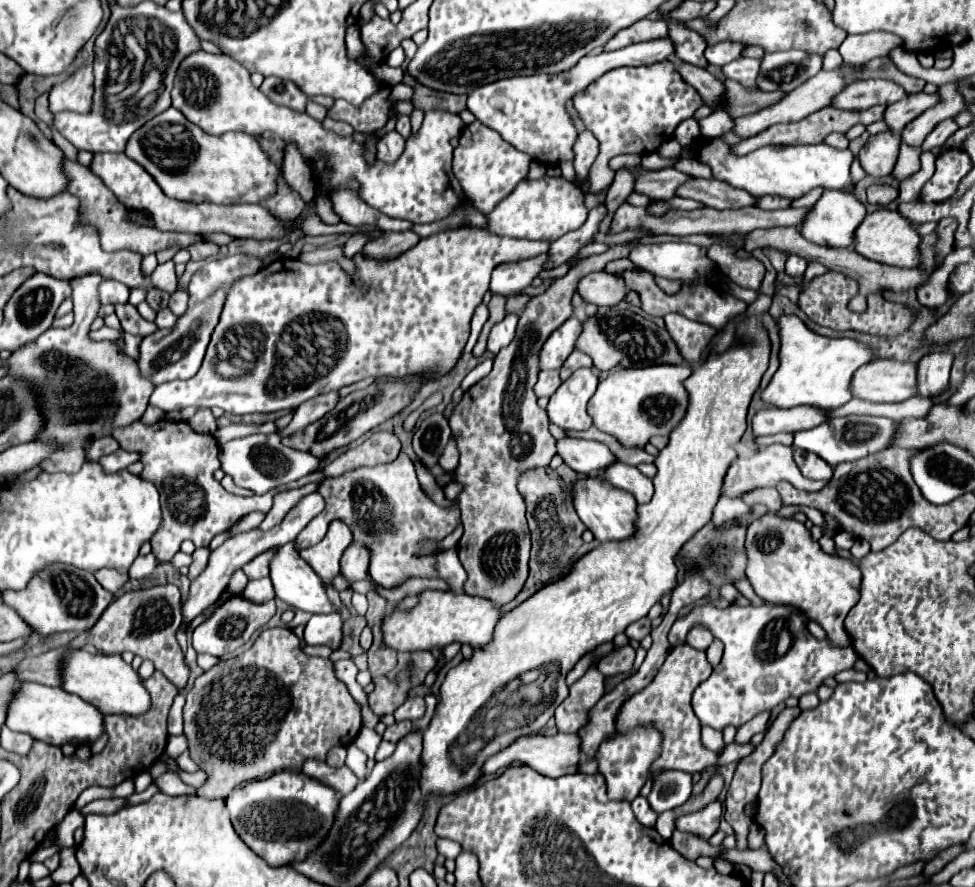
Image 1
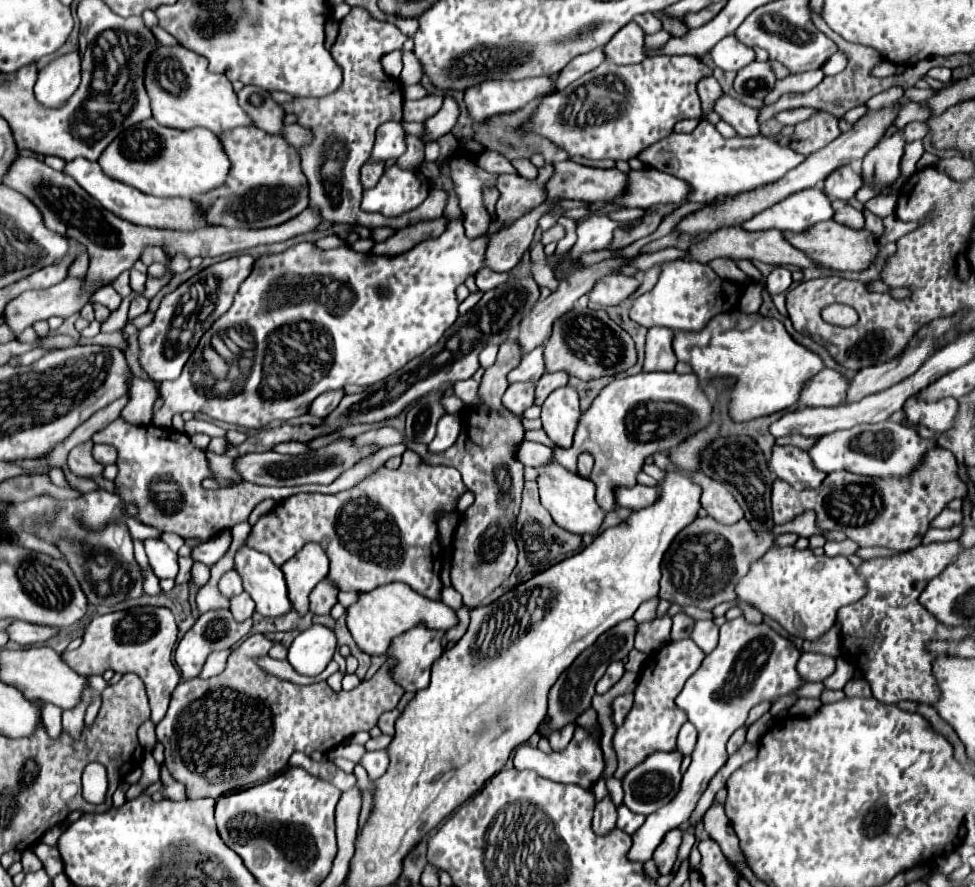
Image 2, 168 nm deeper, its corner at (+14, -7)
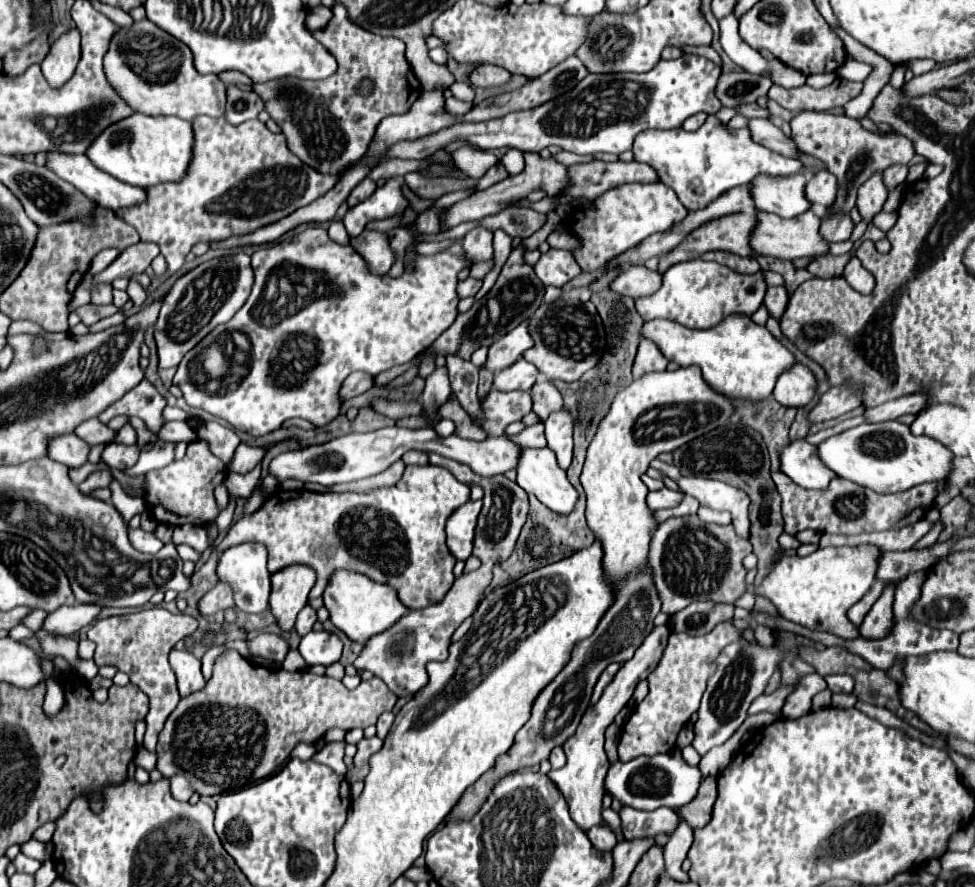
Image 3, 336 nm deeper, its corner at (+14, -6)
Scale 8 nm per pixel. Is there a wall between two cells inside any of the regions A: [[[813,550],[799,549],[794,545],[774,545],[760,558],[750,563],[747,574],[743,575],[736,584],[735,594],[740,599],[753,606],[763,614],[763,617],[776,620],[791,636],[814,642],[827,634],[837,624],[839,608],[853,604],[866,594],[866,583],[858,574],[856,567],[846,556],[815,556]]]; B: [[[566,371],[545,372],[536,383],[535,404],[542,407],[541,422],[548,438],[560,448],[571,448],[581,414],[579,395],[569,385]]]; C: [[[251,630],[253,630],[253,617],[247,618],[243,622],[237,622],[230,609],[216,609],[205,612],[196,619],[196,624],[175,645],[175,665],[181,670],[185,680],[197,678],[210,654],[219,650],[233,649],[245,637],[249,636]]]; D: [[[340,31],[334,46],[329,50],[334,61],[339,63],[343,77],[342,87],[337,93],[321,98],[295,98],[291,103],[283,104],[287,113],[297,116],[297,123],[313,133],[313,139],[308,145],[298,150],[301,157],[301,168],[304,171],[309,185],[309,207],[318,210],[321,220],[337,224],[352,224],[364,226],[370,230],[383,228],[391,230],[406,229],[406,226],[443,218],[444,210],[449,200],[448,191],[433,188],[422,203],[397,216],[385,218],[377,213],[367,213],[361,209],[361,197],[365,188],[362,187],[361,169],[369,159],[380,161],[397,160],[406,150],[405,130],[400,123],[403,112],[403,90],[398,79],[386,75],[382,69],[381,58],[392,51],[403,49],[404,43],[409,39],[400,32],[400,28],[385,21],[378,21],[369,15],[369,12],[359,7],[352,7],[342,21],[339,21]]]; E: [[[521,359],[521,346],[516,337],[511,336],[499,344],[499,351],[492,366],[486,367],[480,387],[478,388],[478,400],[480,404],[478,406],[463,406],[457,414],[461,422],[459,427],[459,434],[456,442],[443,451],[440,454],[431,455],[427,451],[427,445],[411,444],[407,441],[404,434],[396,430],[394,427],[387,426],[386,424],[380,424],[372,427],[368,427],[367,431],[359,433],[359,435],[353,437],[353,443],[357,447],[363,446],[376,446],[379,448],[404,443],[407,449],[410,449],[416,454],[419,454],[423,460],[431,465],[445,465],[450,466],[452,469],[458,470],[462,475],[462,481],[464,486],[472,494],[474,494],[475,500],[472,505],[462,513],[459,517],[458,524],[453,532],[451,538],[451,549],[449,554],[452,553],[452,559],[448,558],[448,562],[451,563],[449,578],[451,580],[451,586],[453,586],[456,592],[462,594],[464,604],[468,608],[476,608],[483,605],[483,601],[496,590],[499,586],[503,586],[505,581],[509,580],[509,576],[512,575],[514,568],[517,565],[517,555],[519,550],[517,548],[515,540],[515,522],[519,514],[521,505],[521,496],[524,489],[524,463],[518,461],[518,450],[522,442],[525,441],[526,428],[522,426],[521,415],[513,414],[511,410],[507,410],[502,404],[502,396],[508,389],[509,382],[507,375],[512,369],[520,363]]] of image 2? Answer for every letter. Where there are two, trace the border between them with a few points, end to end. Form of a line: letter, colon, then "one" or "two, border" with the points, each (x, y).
A: one
B: two, border (568, 384), (565, 383), (554, 389), (545, 398), (541, 404), (542, 406)
C: one
D: two, border (398, 120), (386, 121), (377, 129), (370, 158)
E: one

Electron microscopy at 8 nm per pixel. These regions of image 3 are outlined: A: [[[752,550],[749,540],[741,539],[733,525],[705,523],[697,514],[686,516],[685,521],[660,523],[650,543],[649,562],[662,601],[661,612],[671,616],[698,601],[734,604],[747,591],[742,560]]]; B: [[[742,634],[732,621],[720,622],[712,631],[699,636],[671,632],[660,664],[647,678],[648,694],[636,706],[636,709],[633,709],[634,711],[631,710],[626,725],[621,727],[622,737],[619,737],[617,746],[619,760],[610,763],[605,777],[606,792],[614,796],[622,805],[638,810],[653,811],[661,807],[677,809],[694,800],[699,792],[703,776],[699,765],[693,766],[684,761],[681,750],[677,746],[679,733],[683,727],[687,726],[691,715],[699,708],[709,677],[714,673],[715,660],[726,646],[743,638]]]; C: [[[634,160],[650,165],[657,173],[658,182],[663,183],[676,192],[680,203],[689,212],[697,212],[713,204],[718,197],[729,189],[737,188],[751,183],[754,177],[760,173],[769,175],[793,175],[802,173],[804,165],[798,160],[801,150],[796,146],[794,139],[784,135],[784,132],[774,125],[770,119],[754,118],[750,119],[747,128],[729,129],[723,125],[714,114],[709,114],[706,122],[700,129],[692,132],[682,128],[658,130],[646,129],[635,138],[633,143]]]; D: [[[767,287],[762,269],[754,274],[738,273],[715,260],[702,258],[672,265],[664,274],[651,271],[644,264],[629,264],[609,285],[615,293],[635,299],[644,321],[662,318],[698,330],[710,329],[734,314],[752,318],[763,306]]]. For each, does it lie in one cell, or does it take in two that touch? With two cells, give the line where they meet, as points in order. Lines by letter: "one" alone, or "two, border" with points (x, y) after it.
A: one
B: two, border (677, 747), (669, 752), (650, 755), (639, 754), (627, 761), (619, 760)
C: two, border (746, 128), (750, 131), (751, 137), (757, 142), (786, 157), (797, 160)
D: two, border (663, 274), (662, 282), (655, 291), (639, 296), (635, 300)

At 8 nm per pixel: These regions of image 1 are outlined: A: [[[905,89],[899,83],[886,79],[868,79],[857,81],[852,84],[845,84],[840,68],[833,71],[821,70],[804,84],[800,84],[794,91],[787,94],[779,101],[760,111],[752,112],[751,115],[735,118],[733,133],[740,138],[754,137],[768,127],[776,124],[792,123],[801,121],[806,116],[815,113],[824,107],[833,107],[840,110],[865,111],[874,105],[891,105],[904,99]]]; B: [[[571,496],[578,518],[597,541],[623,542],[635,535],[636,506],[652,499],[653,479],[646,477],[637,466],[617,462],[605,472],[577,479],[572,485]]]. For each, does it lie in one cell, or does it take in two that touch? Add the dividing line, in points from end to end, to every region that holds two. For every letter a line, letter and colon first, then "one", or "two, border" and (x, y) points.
A: two, border (847, 84), (830, 100), (829, 105)
B: two, border (600, 473), (611, 485), (626, 490), (637, 503)

